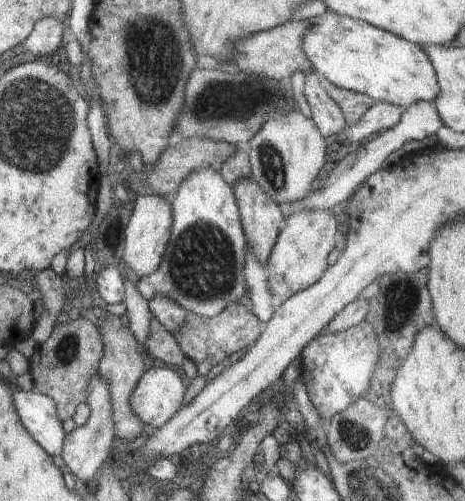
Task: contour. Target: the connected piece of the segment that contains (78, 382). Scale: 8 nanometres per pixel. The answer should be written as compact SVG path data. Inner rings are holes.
M86 318L56 324L49 339L36 344L29 357L29 370L34 380L35 392L46 394L55 401L57 417L63 422L75 415L79 403L87 402L89 379L98 373L103 357L103 341L98 327Z

